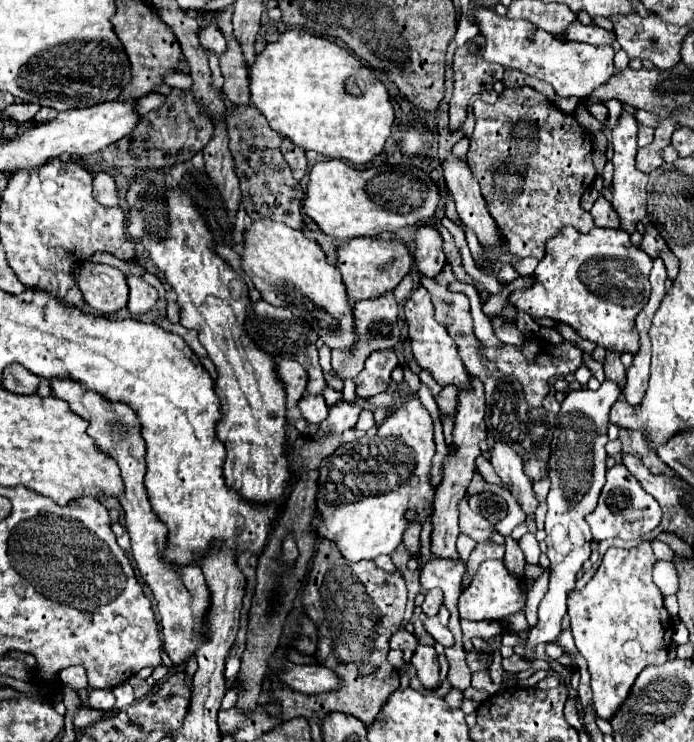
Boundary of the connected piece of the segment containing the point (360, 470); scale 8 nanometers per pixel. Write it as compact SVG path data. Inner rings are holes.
M406 400L390 418L386 418L378 426L378 432L372 438L364 436L350 444L342 444L342 448L336 448L330 456L326 456L326 460L322 460L316 500L322 518L314 520L312 526L318 530L320 536L334 540L344 558L350 562L374 560L382 554L392 554L402 544L406 524L410 524L406 518L408 510L414 510L418 514L418 522L422 526L430 520L434 506L430 468L434 454L434 422L428 410L420 404L420 400Z

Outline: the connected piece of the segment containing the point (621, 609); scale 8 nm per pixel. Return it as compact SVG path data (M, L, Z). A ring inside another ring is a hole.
M640 542L636 548L622 550L622 548L610 548L596 574L590 578L590 582L582 590L574 590L574 594L568 600L568 616L572 626L572 636L576 642L576 648L588 662L588 672L592 676L592 694L594 694L594 708L596 714L604 720L610 720L618 708L622 708L622 700L630 696L630 688L638 674L650 666L650 664L664 664L668 656L668 646L672 642L674 634L674 622L670 614L664 608L662 594L652 582L652 566L656 562L656 556L652 552L650 542Z

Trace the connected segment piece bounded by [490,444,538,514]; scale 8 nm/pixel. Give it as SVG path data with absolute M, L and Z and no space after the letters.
M496 444L490 454L490 462L496 474L502 478L502 484L510 490L510 494L524 510L524 514L534 514L538 506L538 498L532 490L532 480L522 472L524 468L522 458L512 448L504 444Z

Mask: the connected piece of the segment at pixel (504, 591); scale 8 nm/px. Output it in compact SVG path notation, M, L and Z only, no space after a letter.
M486 560L480 564L478 574L470 582L470 586L462 592L458 610L464 620L504 620L508 614L516 612L522 602L520 602L520 580L514 578L502 560Z

